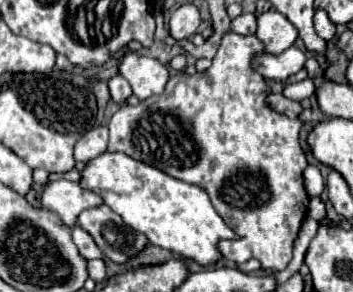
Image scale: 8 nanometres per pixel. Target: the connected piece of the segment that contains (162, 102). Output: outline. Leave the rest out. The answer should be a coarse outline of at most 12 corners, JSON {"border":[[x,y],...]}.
{"border":[[226,32],[206,72],[110,118],[124,152],[208,192],[280,272],[306,218],[302,122]]}

